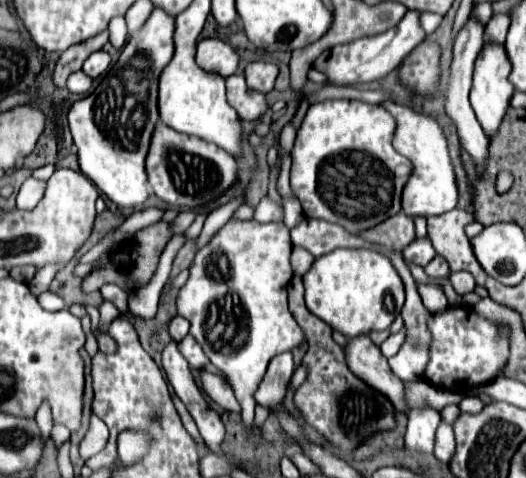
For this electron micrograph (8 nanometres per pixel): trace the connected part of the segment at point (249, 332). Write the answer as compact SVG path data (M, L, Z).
M228 221L214 239L196 253L190 277L178 295L178 313L190 321L190 333L202 345L210 363L216 365L232 385L236 399L242 407L242 421L246 431L252 429L256 401L252 393L262 381L268 361L284 351L294 349L304 341L304 333L288 309L286 285L292 279L290 269L290 233L284 223L262 225L256 221Z

